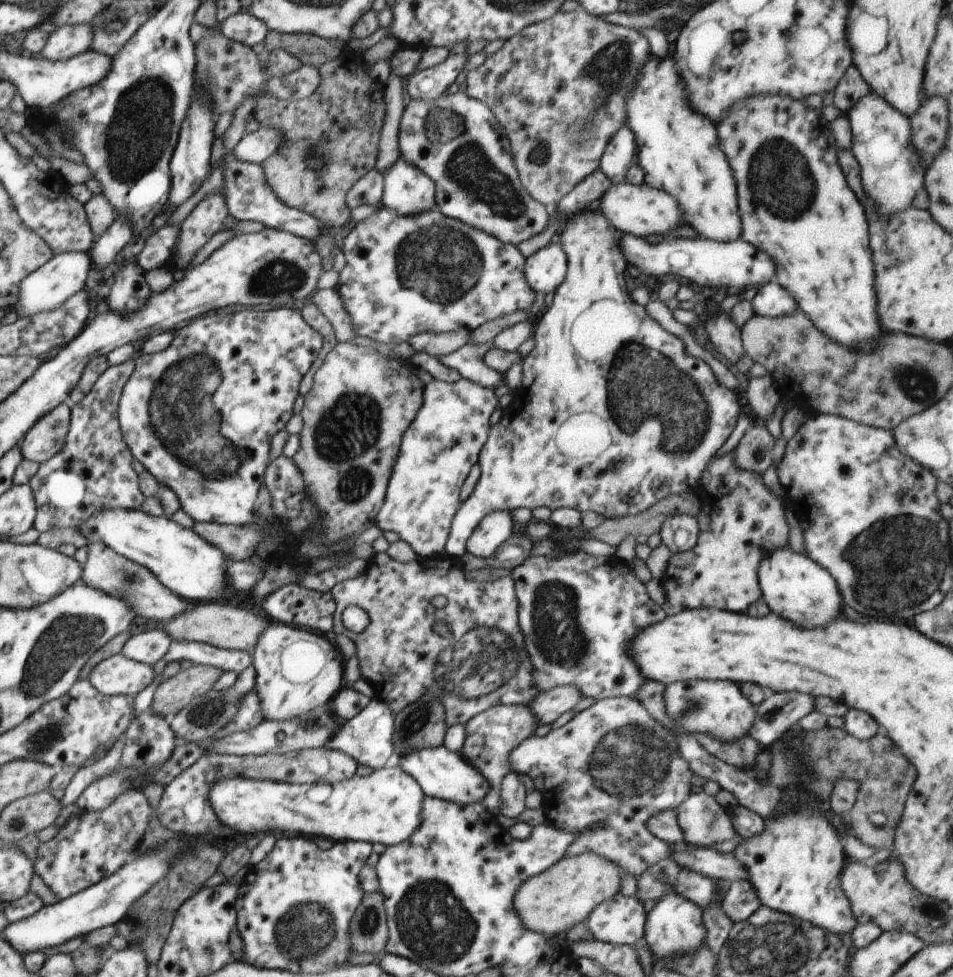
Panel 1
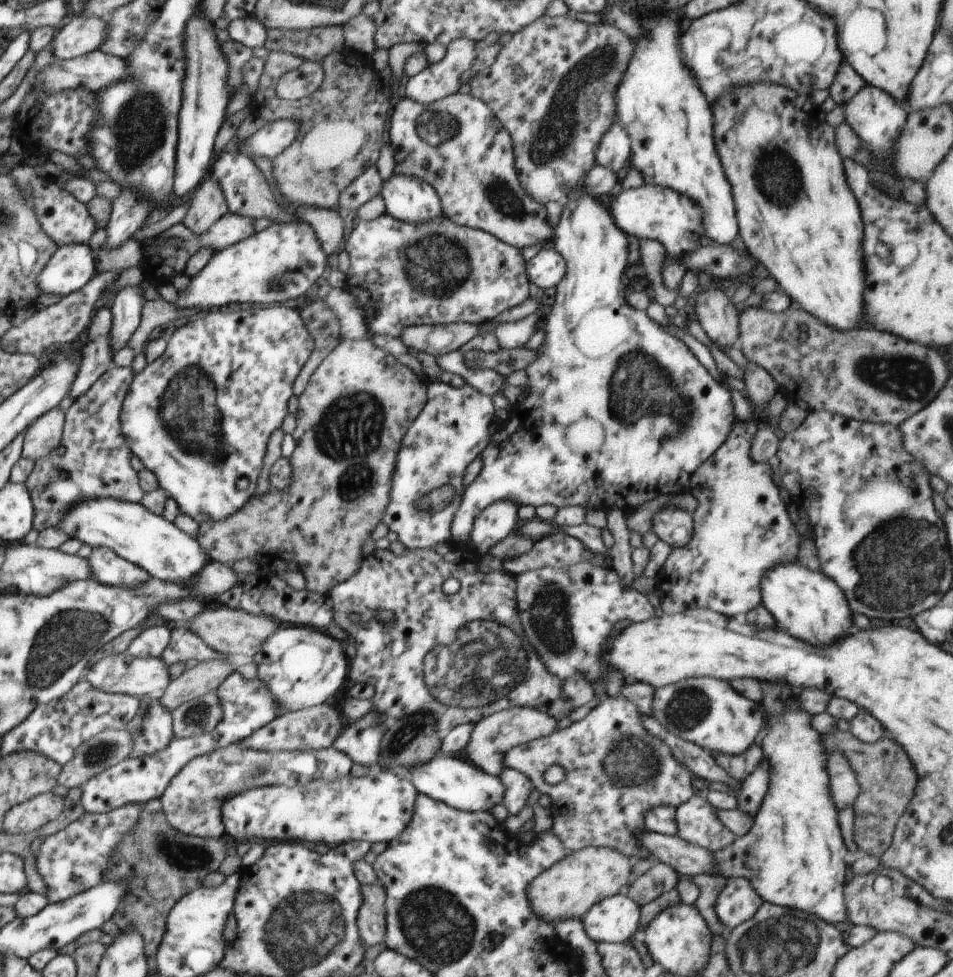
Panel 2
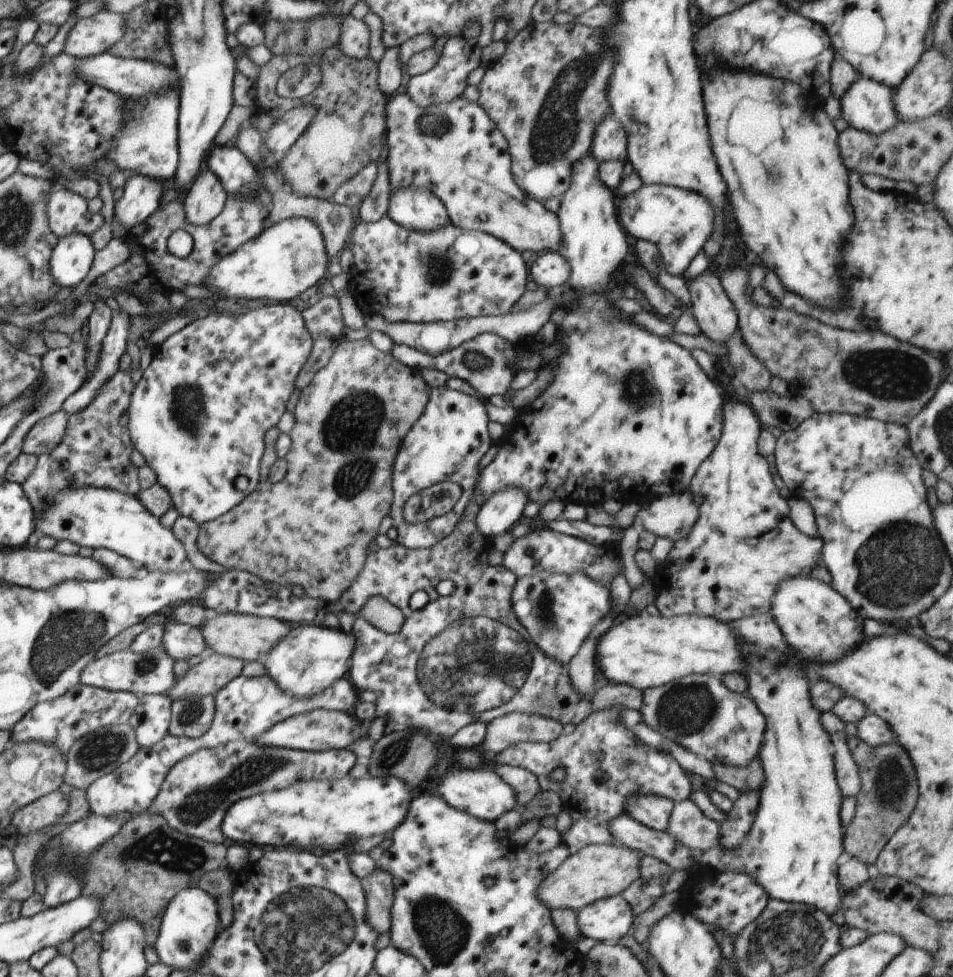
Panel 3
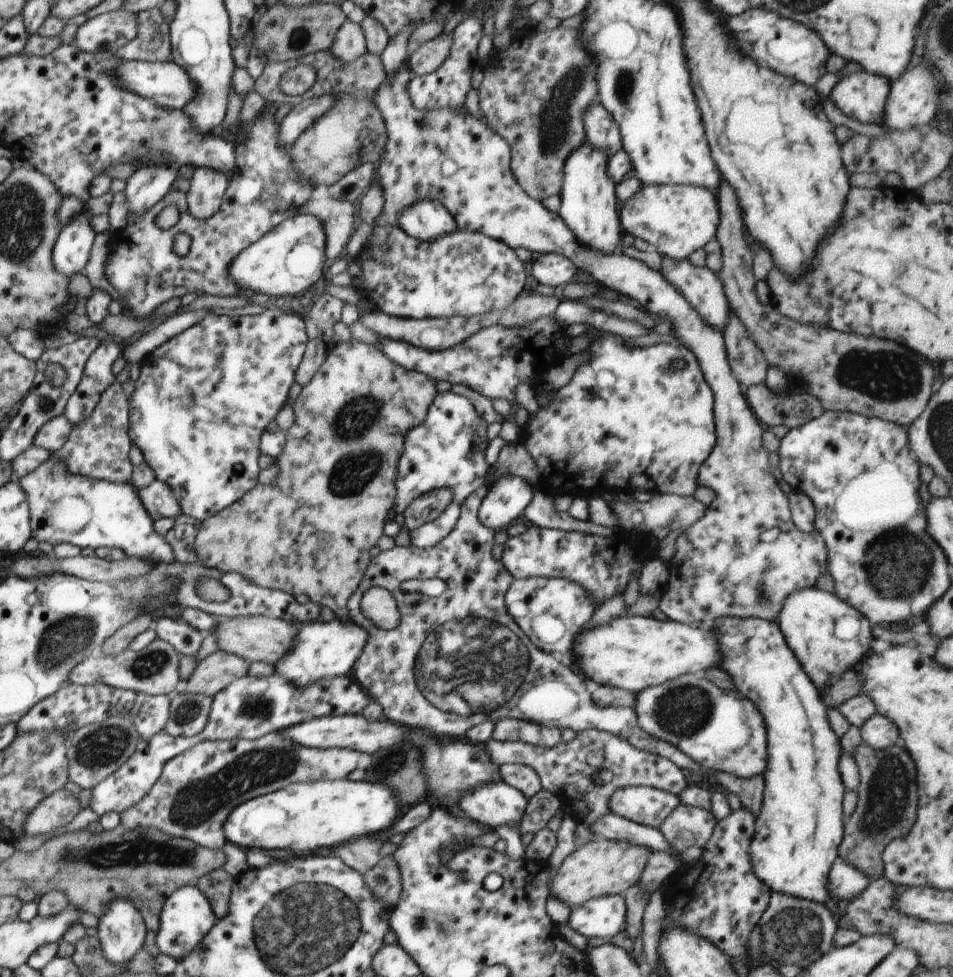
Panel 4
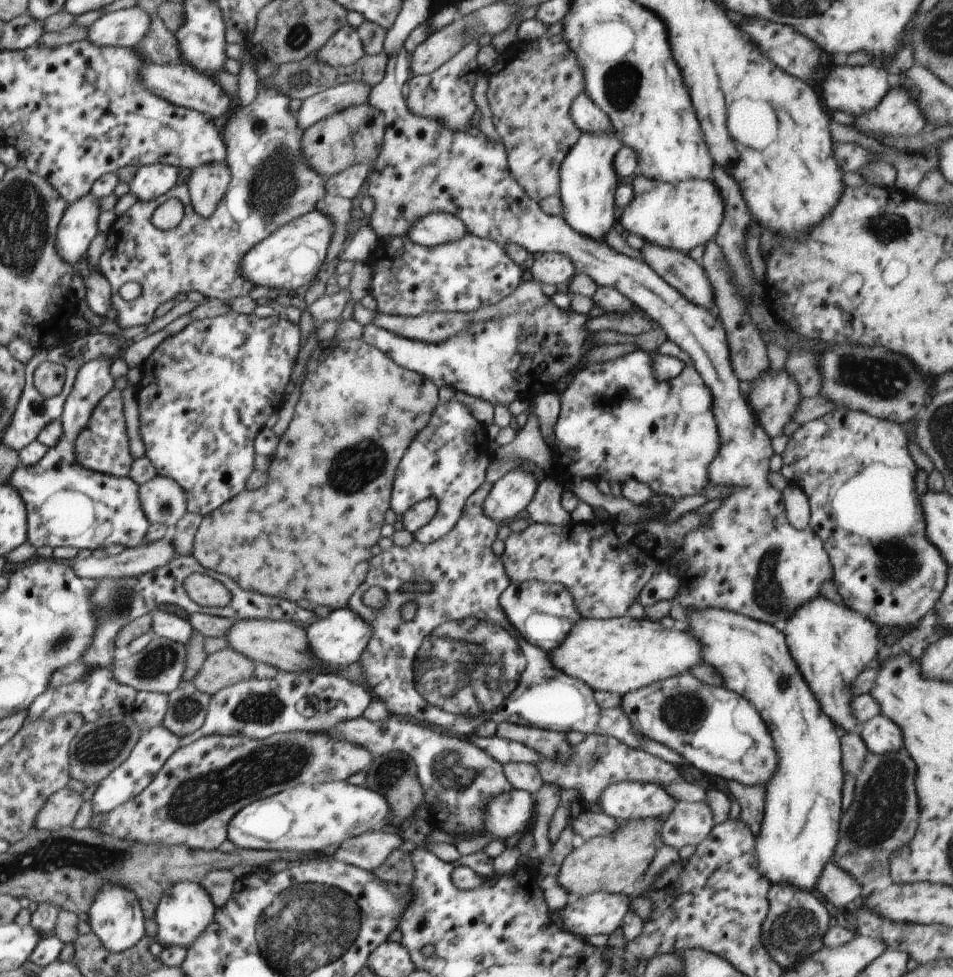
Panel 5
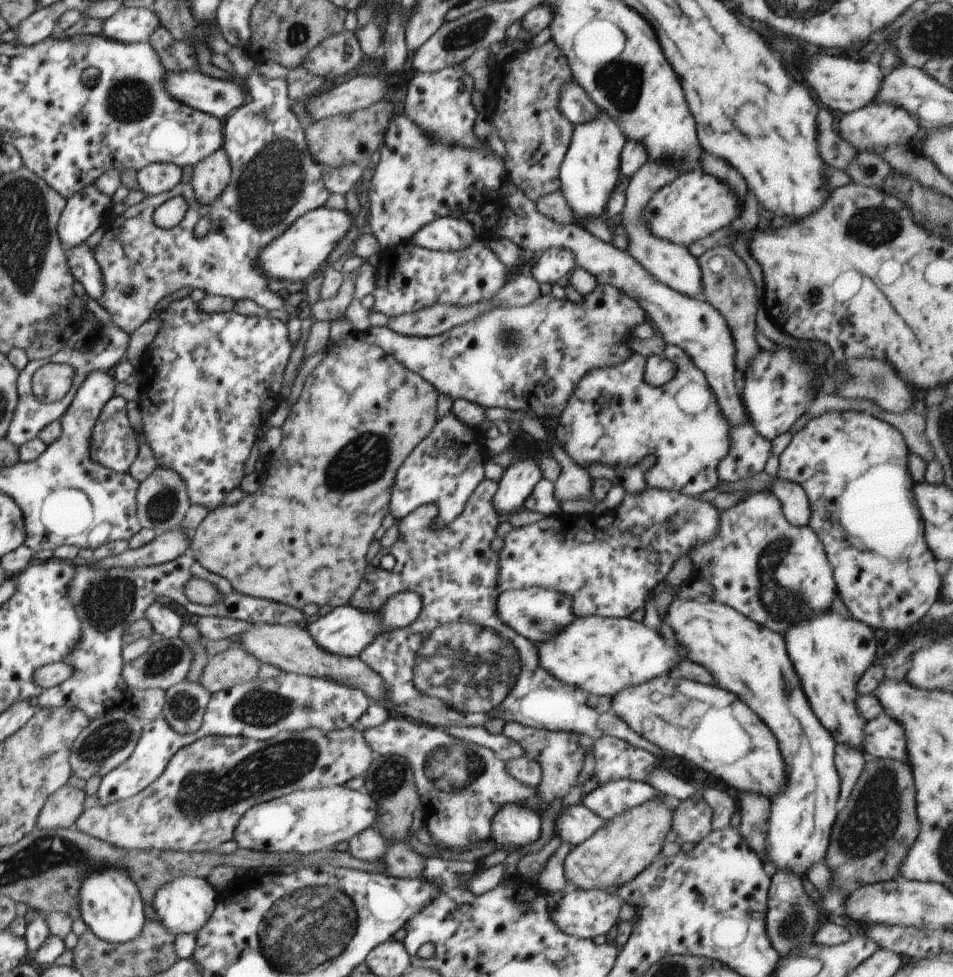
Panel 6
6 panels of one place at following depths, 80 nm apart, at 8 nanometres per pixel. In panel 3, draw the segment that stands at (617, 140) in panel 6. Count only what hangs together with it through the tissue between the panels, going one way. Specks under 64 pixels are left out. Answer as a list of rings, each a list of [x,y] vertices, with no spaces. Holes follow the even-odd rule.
[[[592,154],[578,159],[577,163],[573,164],[570,188],[566,189],[566,194],[561,200],[560,208],[556,212],[563,236],[563,243],[559,253],[570,263],[571,268],[570,278],[560,290],[573,288],[578,292],[576,302],[572,306],[566,307],[572,309],[572,311],[568,312],[564,320],[557,325],[558,330],[564,328],[566,334],[568,334],[568,336],[564,336],[568,352],[561,356],[557,362],[550,363],[556,374],[553,384],[548,386],[547,390],[538,399],[523,407],[520,414],[517,414],[515,417],[514,422],[510,423],[508,428],[503,430],[503,435],[494,442],[500,446],[500,450],[495,459],[481,470],[481,475],[474,492],[484,495],[485,500],[490,498],[495,492],[501,491],[504,487],[521,488],[523,491],[526,491],[530,501],[542,504],[552,500],[562,500],[565,504],[580,503],[584,506],[602,505],[609,498],[614,498],[614,500],[619,500],[624,504],[626,502],[639,503],[642,498],[650,501],[660,495],[689,492],[691,480],[694,478],[698,467],[712,454],[721,437],[725,398],[717,384],[704,373],[696,359],[692,357],[690,351],[678,344],[674,344],[674,342],[662,340],[660,336],[654,336],[654,334],[650,334],[650,332],[646,332],[642,328],[636,328],[628,320],[626,320],[626,330],[618,330],[616,332],[616,310],[608,304],[606,298],[602,298],[602,286],[606,284],[606,280],[612,274],[612,270],[616,270],[624,260],[627,260],[626,254],[628,254],[628,248],[630,247],[626,241],[626,235],[624,235],[625,229],[619,221],[619,214],[614,205],[616,191],[613,191],[599,179],[599,164],[599,160],[596,160]],[[634,372],[642,372],[644,374],[643,388],[645,391],[643,395],[632,398],[628,388],[626,388],[626,380]]]

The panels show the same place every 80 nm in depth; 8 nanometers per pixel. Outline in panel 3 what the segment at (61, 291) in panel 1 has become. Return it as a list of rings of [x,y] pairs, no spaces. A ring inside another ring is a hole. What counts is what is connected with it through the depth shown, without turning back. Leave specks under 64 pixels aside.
[[[70,233],[58,239],[51,252],[51,278],[62,288],[74,288],[89,275],[95,248],[88,235]]]

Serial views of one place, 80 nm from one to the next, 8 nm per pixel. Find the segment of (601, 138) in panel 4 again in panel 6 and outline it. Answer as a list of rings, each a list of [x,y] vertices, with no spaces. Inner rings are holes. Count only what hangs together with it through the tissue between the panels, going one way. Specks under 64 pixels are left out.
[[[574,80],[566,81],[563,84],[557,105],[573,125],[592,120],[600,112],[585,89]]]

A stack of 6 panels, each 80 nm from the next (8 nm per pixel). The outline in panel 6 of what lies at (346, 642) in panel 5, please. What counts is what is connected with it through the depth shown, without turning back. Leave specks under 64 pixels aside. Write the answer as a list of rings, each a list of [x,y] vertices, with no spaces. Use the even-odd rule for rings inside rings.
[[[400,591],[389,596],[379,611],[365,611],[348,603],[334,608],[325,616],[316,616],[306,624],[314,642],[325,651],[343,657],[358,657],[380,633],[410,626],[422,610],[422,599],[417,592]]]

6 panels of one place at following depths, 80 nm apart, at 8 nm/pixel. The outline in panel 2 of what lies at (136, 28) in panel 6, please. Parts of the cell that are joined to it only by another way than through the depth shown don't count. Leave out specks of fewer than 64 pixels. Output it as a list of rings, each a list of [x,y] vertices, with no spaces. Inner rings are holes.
[[[74,17],[56,32],[53,43],[56,59],[78,58],[98,50],[107,37],[107,19]]]

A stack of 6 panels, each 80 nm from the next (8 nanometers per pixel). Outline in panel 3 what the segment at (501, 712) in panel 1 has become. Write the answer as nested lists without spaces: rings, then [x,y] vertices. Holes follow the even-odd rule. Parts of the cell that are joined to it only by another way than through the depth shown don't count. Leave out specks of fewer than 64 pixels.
[[[508,713],[489,722],[485,742],[478,747],[486,766],[494,769],[493,756],[522,741],[552,742],[563,733],[563,726],[555,720],[532,713]]]

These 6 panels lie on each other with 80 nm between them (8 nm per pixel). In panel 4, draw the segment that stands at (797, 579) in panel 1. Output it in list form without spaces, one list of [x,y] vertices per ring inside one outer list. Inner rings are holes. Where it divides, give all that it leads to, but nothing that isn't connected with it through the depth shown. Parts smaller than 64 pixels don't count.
[[[816,586],[795,592],[786,598],[780,612],[780,630],[786,644],[802,664],[816,688],[830,686],[830,678],[840,678],[846,670],[856,668],[872,642],[871,622],[846,601]]]

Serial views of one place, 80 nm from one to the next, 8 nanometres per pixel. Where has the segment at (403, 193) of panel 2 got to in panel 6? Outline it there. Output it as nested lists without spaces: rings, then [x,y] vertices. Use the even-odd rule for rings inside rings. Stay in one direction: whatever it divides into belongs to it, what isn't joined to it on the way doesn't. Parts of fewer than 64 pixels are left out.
[[[456,216],[438,217],[423,226],[411,242],[433,251],[459,251],[468,248],[477,239],[468,220]]]

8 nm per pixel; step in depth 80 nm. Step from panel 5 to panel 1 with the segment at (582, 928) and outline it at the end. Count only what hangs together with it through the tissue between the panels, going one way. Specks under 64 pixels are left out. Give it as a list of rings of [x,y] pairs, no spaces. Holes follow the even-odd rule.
[[[618,892],[598,904],[587,916],[588,928],[597,941],[613,945],[629,945],[645,933],[646,912],[643,903]]]

